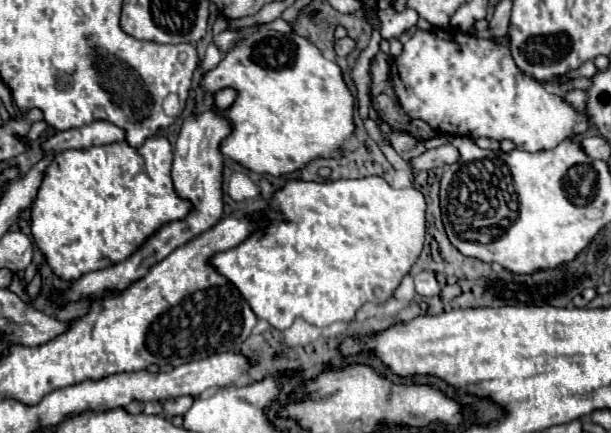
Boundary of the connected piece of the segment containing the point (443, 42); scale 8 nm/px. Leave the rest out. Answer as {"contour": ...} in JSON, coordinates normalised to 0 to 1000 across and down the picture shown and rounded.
{"contour":[[[714,67],[714,72],[681,72],[674,81],[674,90],[661,104],[661,118],[655,132],[642,136],[642,150],[638,150],[638,182],[642,182],[642,201],[661,247],[661,256],[678,270],[678,275],[694,275],[697,284],[707,289],[710,303],[720,303],[720,307],[733,307],[733,312],[763,312],[763,316],[802,316],[802,321],[838,321],[845,330],[848,344],[858,344],[858,349],[884,349],[884,344],[903,344],[910,339],[913,330],[920,330],[923,321],[930,316],[943,316],[943,312],[953,312],[966,298],[969,279],[962,266],[956,261],[946,261],[936,242],[930,242],[917,219],[910,215],[900,215],[894,210],[877,182],[864,182],[864,173],[858,173],[845,145],[838,145],[838,127],[831,118],[831,109],[825,104],[815,104],[809,95],[799,95],[799,90],[782,90],[782,85],[773,85],[769,76],[759,76],[759,72],[746,72],[746,67]]]}

